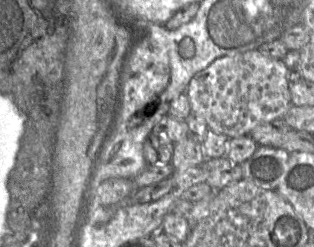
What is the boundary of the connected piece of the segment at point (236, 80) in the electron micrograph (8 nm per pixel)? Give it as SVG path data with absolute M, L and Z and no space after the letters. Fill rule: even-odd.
M259 50L217 58L192 77L185 93L191 114L202 118L209 130L229 138L248 136L256 126L282 119L292 106L286 65Z

